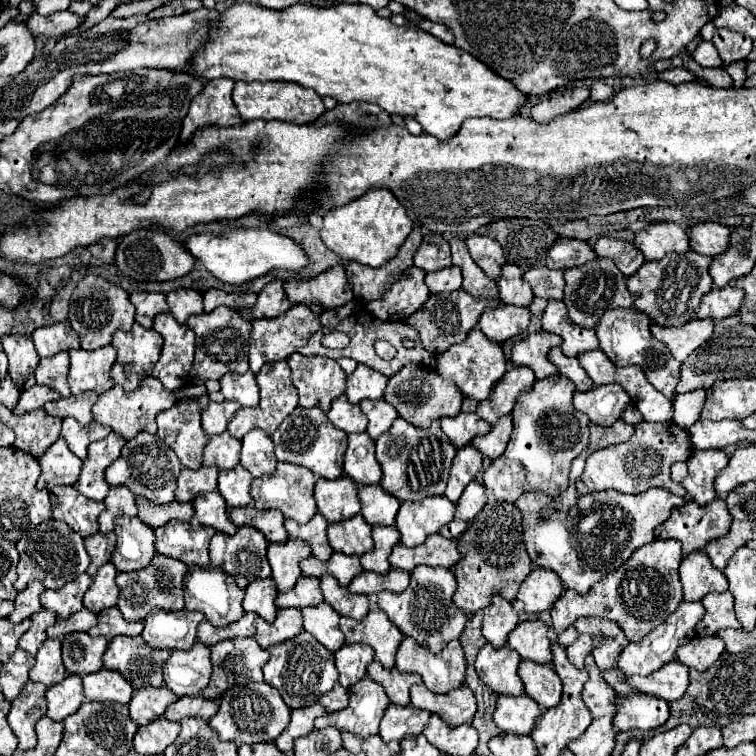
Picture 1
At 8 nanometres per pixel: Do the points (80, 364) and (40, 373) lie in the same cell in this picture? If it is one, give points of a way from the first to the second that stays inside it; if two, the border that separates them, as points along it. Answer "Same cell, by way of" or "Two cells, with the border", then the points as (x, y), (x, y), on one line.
Two cells, with the border (68, 351), (70, 364), (68, 369), (67, 382), (69, 388), (71, 389), (72, 395)

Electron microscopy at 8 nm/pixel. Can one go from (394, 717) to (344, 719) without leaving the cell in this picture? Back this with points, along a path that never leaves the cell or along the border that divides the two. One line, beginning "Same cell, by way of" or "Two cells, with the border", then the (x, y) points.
Two cells, with the border (379, 735), (381, 720), (383, 719), (383, 716), (385, 716), (386, 709), (389, 707), (390, 703)

